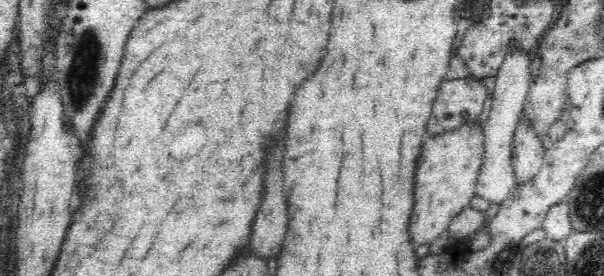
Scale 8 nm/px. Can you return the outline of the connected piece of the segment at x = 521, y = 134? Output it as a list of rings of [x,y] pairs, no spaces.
[[[521,115],[512,144],[512,165],[514,165],[514,176],[518,185],[534,178],[542,168],[545,148],[538,136],[539,134],[532,127],[532,121],[526,115]]]

